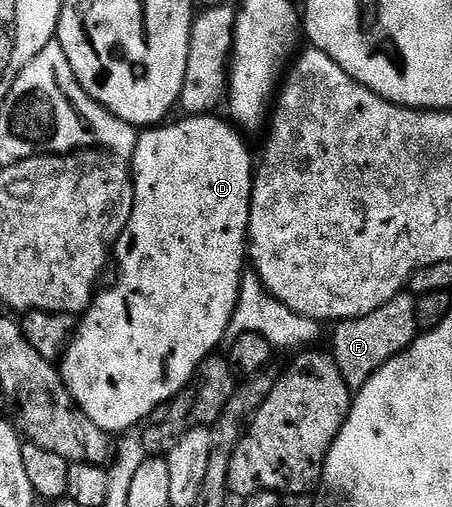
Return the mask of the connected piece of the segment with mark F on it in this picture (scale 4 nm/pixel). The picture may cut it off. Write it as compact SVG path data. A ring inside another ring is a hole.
M409 291L397 293L384 307L376 307L363 317L335 324L334 349L332 356L340 375L349 383L351 390L361 389L371 375L384 363L388 363L398 353L403 353L415 337L419 336L420 326L416 319L416 297Z

